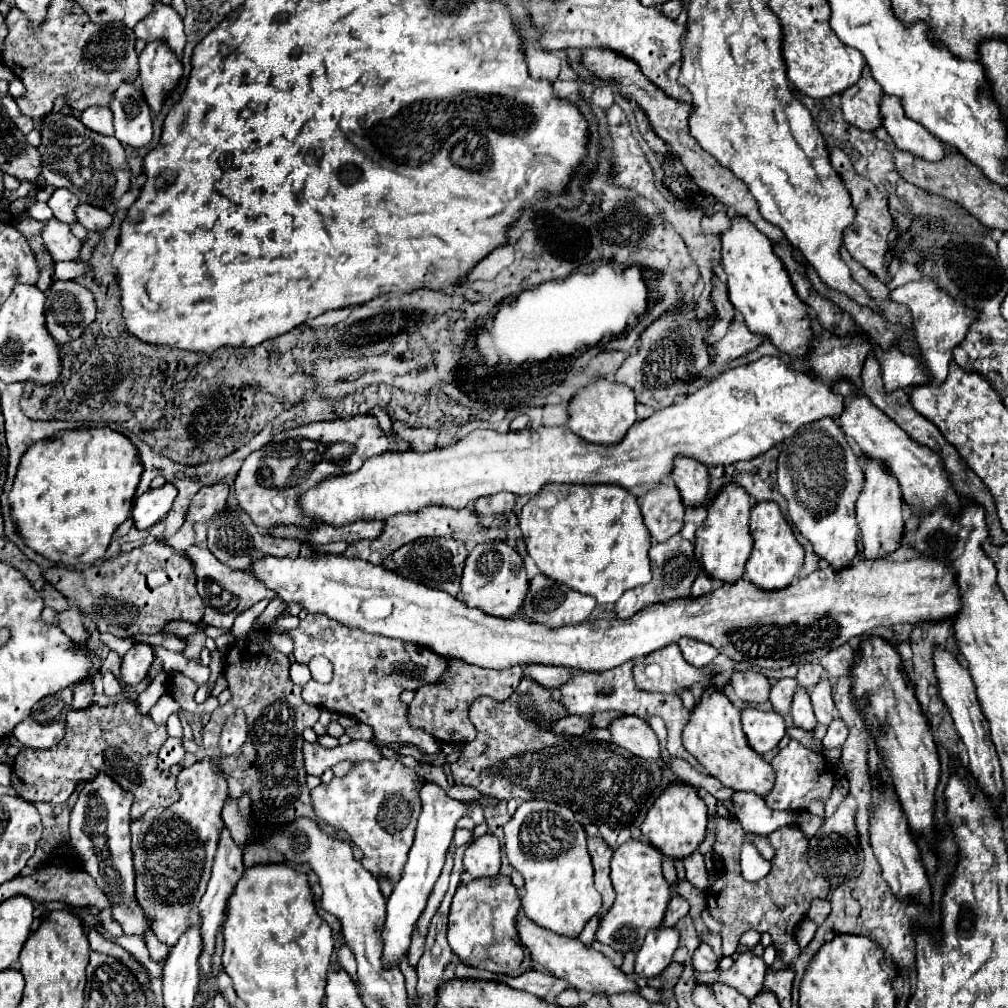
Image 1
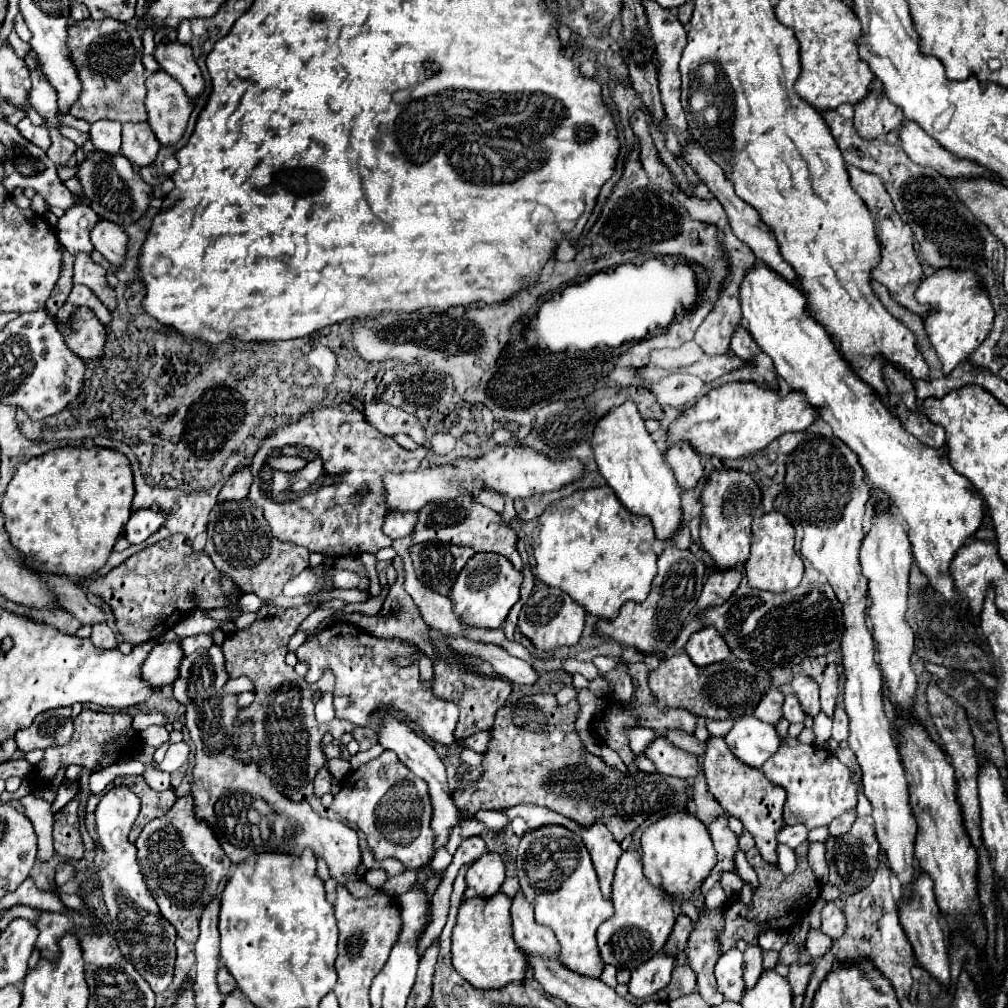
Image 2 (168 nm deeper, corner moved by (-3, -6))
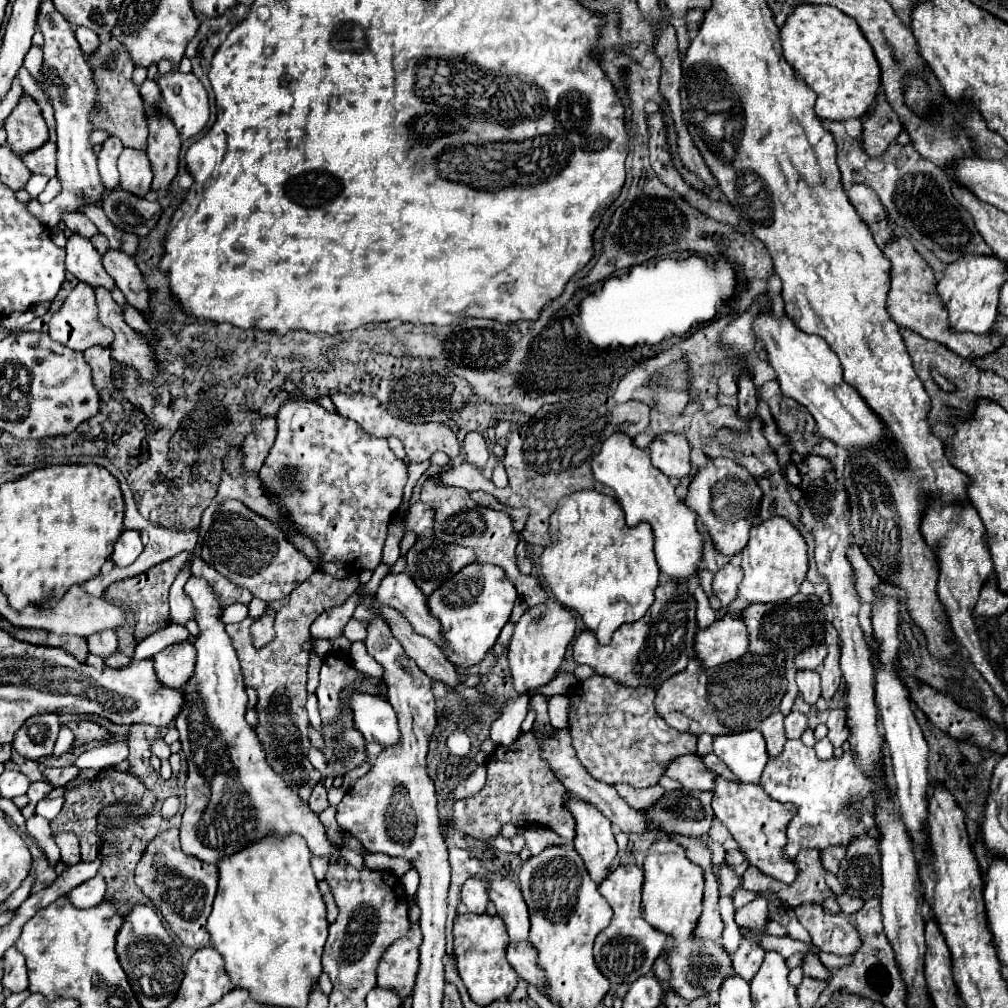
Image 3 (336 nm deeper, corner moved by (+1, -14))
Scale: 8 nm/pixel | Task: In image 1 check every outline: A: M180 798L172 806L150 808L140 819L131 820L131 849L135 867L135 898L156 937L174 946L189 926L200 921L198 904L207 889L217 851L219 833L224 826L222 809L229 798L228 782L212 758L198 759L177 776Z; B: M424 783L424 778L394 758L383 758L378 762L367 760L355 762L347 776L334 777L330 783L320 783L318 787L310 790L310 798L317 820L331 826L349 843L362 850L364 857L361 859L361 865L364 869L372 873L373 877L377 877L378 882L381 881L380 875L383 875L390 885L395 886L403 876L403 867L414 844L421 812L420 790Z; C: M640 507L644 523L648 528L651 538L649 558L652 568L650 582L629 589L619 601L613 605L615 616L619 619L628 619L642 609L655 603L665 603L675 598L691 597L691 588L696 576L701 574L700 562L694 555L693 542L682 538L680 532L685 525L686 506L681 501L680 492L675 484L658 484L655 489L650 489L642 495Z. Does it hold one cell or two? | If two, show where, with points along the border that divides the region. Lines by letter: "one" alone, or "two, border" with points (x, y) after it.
A: one
B: one
C: two, border (679, 534), (676, 533), (661, 542), (651, 544)

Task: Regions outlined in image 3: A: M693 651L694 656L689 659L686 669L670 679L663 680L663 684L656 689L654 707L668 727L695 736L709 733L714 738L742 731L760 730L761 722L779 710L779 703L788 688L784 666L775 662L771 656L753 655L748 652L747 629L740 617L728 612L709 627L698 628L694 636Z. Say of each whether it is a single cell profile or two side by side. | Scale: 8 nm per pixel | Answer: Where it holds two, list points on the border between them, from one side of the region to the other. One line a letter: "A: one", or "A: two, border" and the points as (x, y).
A: two, border (748, 652), (739, 658), (710, 668), (703, 668), (694, 655)

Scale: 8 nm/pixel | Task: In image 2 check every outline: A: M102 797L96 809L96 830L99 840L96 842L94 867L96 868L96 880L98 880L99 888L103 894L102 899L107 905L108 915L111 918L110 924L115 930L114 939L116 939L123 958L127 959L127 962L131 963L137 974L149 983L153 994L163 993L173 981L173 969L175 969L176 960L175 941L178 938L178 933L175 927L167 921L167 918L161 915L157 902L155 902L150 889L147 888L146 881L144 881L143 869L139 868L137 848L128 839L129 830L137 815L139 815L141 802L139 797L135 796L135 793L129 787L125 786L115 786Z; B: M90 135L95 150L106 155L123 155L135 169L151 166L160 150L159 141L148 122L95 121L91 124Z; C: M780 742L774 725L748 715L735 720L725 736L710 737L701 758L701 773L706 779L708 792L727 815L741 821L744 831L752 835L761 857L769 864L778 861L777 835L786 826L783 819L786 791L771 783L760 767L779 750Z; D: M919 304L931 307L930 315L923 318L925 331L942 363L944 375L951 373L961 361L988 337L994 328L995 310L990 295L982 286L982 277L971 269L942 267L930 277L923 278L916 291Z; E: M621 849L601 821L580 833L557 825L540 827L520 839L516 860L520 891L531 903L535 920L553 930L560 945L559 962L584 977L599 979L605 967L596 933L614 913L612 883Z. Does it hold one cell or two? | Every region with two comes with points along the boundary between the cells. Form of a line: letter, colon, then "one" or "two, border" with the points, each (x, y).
A: one
B: two, border (122, 124), (121, 139), (120, 153)
C: two, border (724, 736), (723, 741), (734, 756), (748, 766), (759, 769)
D: one
E: two, border (580, 832), (581, 841), (588, 850), (588, 855), (599, 883), (600, 892), (610, 900)

